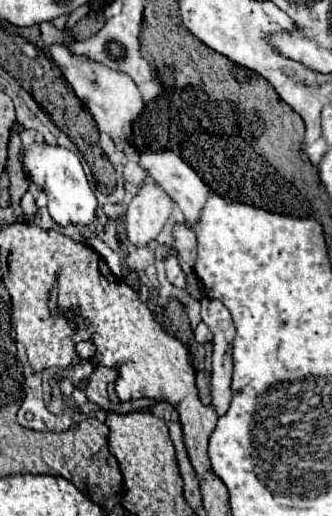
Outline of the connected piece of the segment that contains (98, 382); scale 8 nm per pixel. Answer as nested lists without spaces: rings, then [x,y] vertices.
[[[98,366],[92,376],[90,376],[90,382],[86,386],[86,396],[92,398],[98,406],[102,406],[102,402],[98,400],[108,400],[106,396],[106,382],[114,382],[118,377],[116,368],[106,368],[106,366]]]

